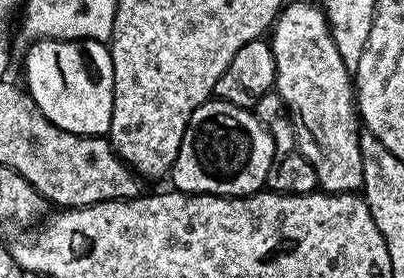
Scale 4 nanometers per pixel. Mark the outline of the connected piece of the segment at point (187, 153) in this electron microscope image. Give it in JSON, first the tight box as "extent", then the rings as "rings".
{"extent":[169,97,275,197],"rings":[[[214,97],[202,103],[191,115],[177,153],[177,161],[171,166],[169,176],[174,190],[186,191],[192,195],[221,195],[224,197],[242,197],[257,195],[267,187],[269,169],[273,165],[275,142],[263,127],[263,122],[255,116],[254,110],[226,103],[224,99]]]}

